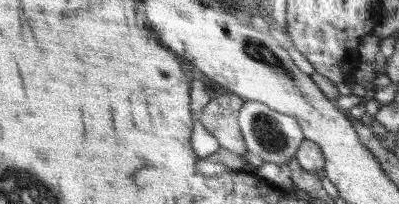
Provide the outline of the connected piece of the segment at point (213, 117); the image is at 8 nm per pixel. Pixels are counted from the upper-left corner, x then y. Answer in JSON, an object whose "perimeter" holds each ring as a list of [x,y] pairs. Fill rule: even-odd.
{"perimeter":[[[220,95],[212,98],[200,112],[200,123],[210,131],[210,134],[218,141],[218,144],[224,150],[230,151],[235,155],[242,156],[247,153],[246,145],[238,125],[238,112],[242,107],[244,99],[236,95]]]}

